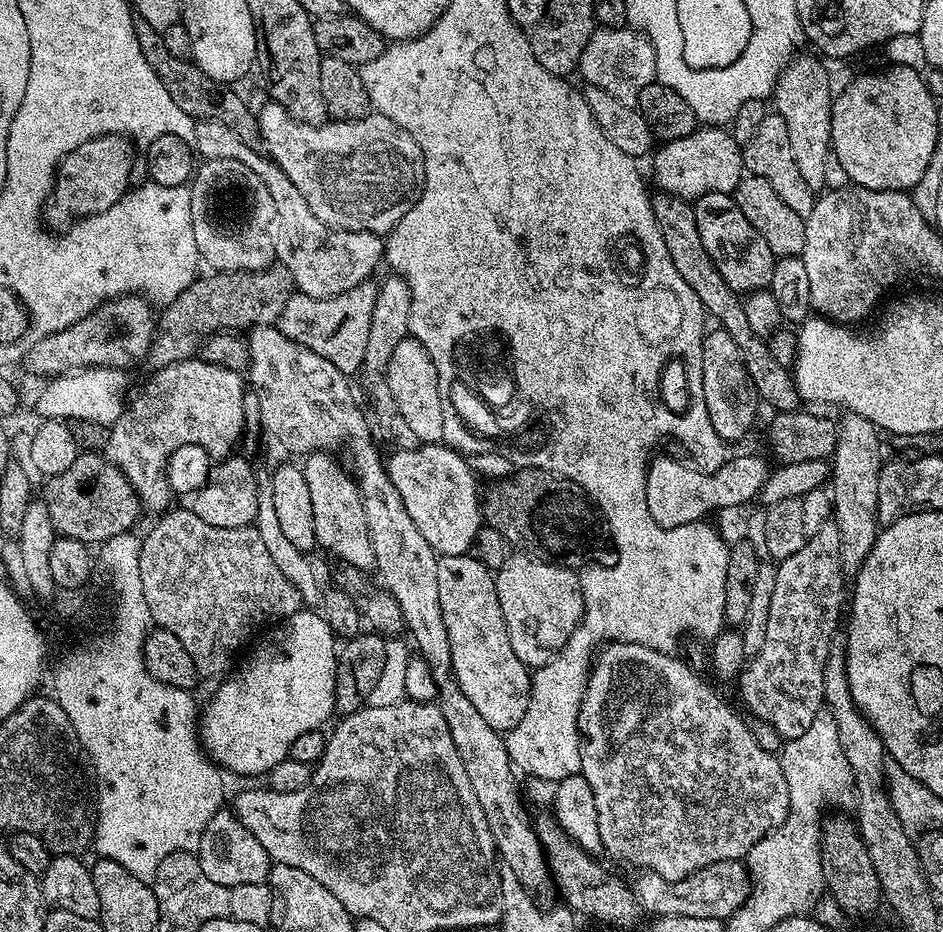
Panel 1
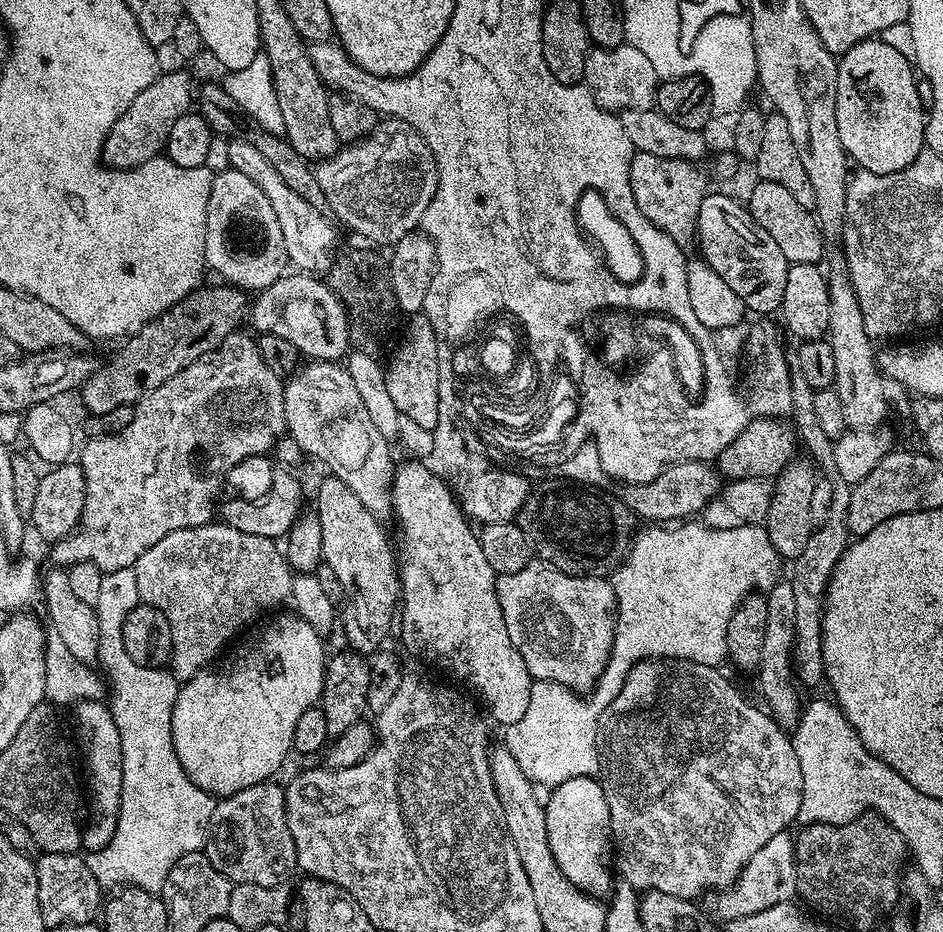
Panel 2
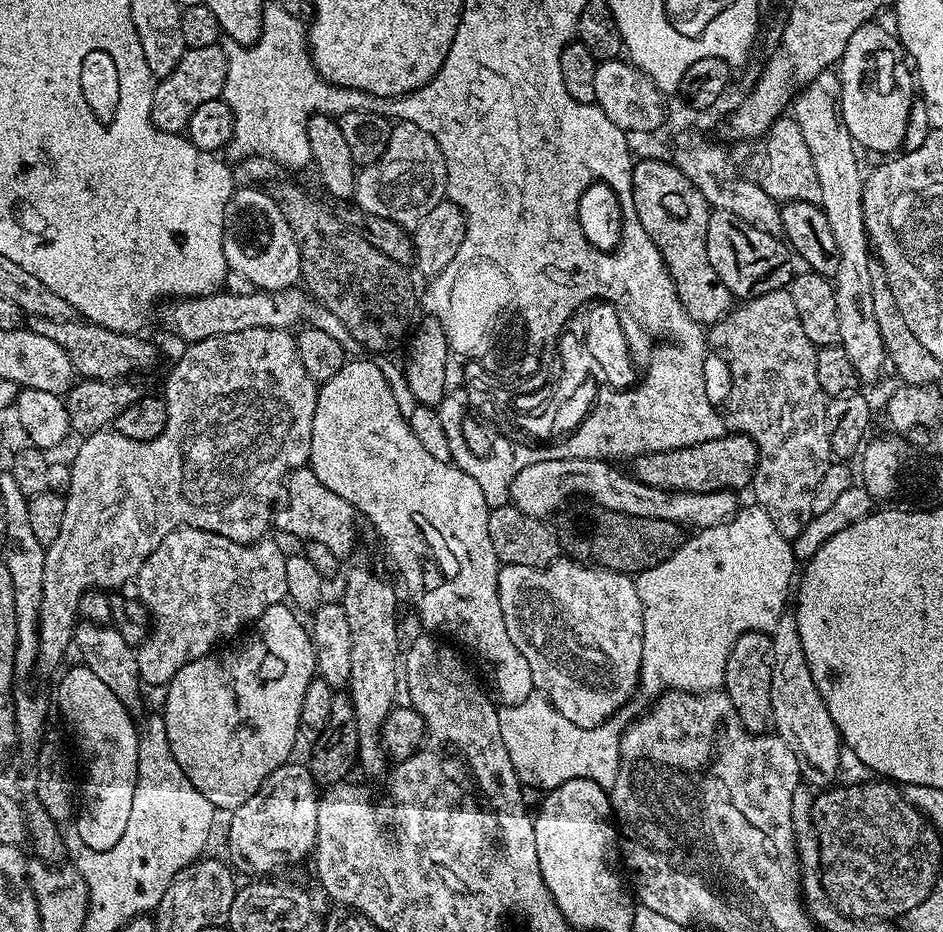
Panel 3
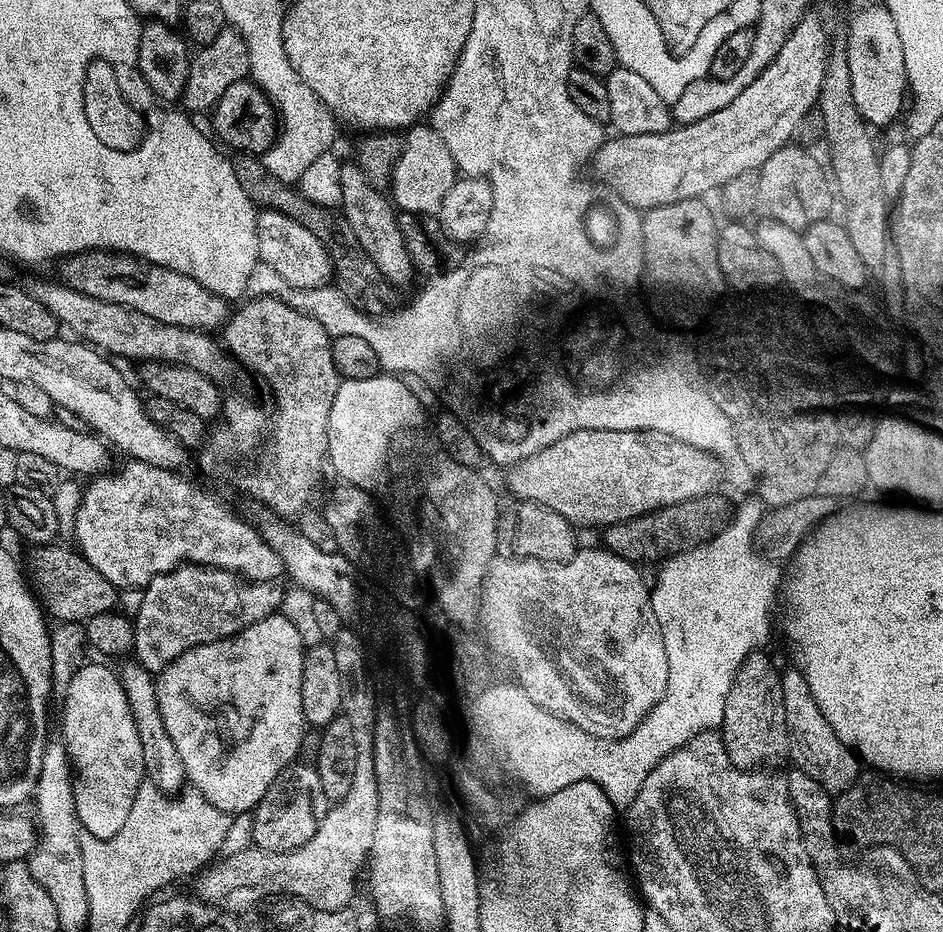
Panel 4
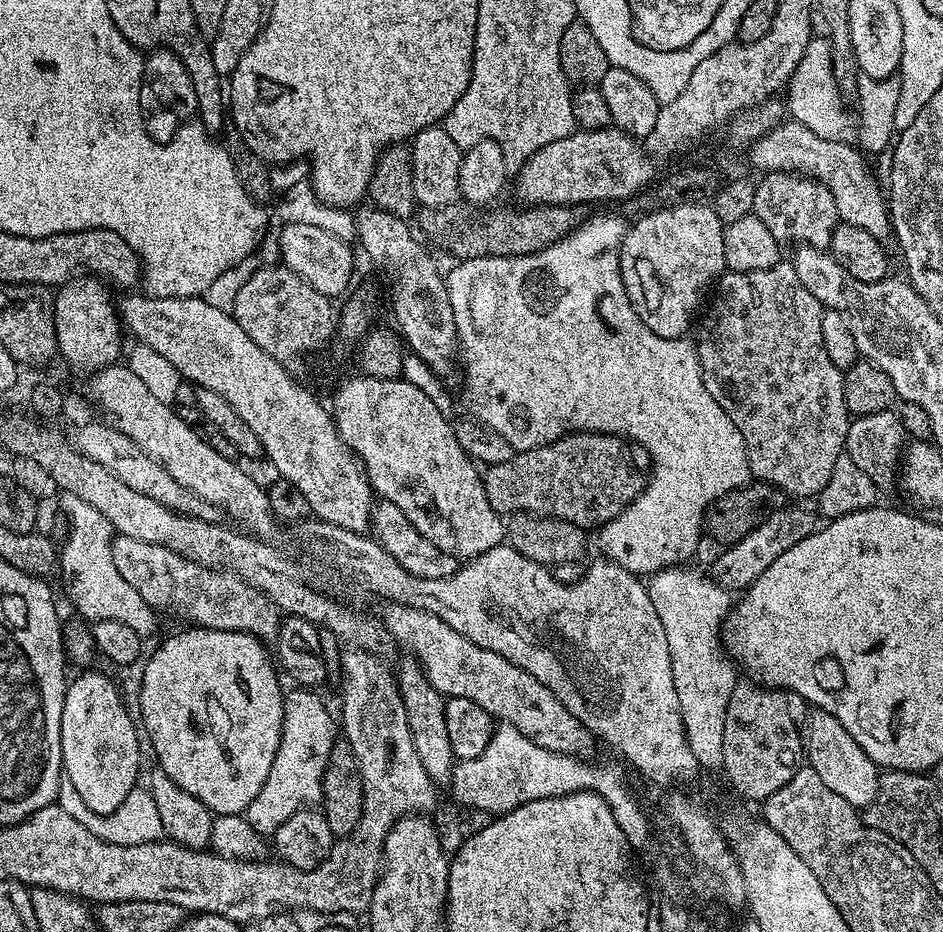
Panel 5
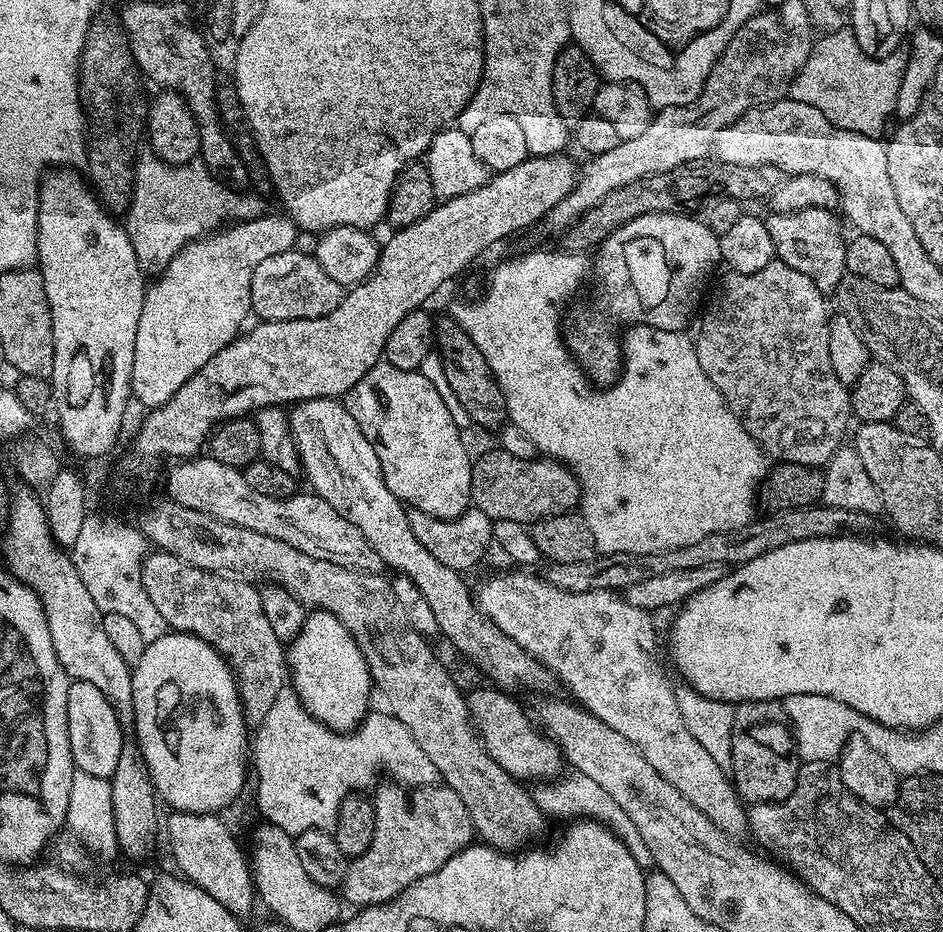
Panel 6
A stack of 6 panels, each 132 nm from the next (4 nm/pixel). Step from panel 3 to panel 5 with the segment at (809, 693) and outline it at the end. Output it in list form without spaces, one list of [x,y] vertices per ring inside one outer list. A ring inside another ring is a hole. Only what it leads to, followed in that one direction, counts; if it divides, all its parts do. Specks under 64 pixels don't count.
[[[812,710],[805,715],[802,721],[802,739],[804,741],[804,754],[807,763],[816,771],[818,778],[834,794],[846,798],[850,806],[857,810],[867,808],[870,802],[874,802],[876,790],[880,785],[880,772],[875,762],[846,734],[846,726],[834,718],[834,714],[826,714],[819,710]]]

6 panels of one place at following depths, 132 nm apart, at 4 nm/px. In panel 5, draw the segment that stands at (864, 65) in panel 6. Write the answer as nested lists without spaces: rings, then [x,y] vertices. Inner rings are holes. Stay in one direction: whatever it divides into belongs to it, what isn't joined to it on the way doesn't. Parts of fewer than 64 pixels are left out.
[[[813,38],[802,54],[802,62],[788,79],[786,93],[786,112],[791,119],[805,124],[818,138],[830,138],[830,142],[855,142],[865,153],[880,152],[887,149],[894,140],[894,109],[898,106],[899,79],[859,81],[856,92],[856,120],[844,109],[840,97],[842,88],[837,84],[832,69],[832,46],[824,38]]]

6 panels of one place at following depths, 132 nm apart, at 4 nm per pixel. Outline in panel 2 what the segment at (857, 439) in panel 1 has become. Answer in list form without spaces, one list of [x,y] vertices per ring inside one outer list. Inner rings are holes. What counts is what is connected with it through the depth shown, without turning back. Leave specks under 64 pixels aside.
[[[844,270],[839,271],[827,273],[830,318],[826,336],[834,350],[834,387],[842,402],[844,423],[849,429],[877,428],[885,421],[883,418],[888,412],[888,392],[884,389],[886,380],[878,367],[874,352],[872,356],[874,340],[868,335],[862,322],[862,310],[858,306],[858,298],[854,294],[852,283],[848,280],[848,273]]]

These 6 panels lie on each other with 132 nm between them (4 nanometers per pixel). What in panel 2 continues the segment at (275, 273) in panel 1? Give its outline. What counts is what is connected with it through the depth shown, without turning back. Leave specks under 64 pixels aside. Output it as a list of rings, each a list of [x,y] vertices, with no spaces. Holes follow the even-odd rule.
[[[227,282],[213,288],[196,287],[188,295],[183,296],[178,303],[171,304],[161,316],[146,322],[146,326],[142,326],[142,330],[127,337],[123,341],[124,348],[118,349],[101,368],[99,365],[92,371],[87,382],[78,389],[78,397],[80,396],[81,402],[84,403],[85,413],[93,416],[110,414],[119,408],[128,408],[139,404],[140,399],[146,394],[158,390],[158,386],[162,386],[162,382],[174,378],[174,374],[186,370],[186,366],[190,366],[190,362],[202,358],[202,354],[218,347],[228,335],[241,327],[240,323],[243,320],[245,323],[249,312],[250,296],[245,289],[235,287]]]

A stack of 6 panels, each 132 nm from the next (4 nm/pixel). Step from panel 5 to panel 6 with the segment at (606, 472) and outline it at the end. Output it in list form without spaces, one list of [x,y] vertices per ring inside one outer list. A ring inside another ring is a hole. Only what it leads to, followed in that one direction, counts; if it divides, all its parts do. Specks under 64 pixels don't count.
[[[503,450],[484,452],[472,466],[472,504],[493,522],[531,526],[548,516],[571,513],[580,503],[580,483],[568,465],[556,458],[523,460]]]

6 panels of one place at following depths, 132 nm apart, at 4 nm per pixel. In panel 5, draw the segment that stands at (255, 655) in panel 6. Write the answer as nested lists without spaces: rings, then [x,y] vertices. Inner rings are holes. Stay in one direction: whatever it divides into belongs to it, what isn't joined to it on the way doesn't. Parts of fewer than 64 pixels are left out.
[[[117,535],[112,542],[114,564],[118,571],[155,610],[169,608],[189,616],[193,625],[227,632],[245,632],[265,642],[275,641],[282,613],[265,592],[252,588],[245,580],[227,570],[204,568],[185,560],[176,552],[150,542],[128,540]]]

